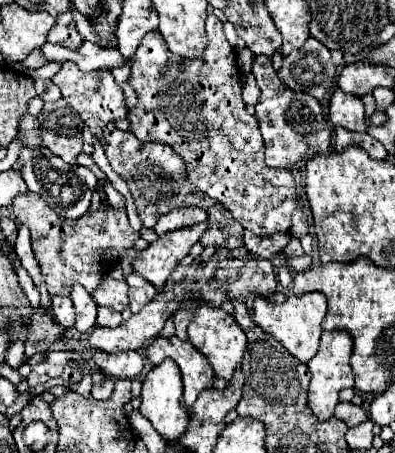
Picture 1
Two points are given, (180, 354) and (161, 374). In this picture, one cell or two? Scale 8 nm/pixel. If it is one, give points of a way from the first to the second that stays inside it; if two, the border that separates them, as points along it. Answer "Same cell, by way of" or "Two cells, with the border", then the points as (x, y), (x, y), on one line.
Two cells, with the border (155, 364), (160, 364), (165, 358), (170, 358), (178, 365), (181, 371), (181, 380), (183, 380), (183, 400), (189, 412), (191, 412)

